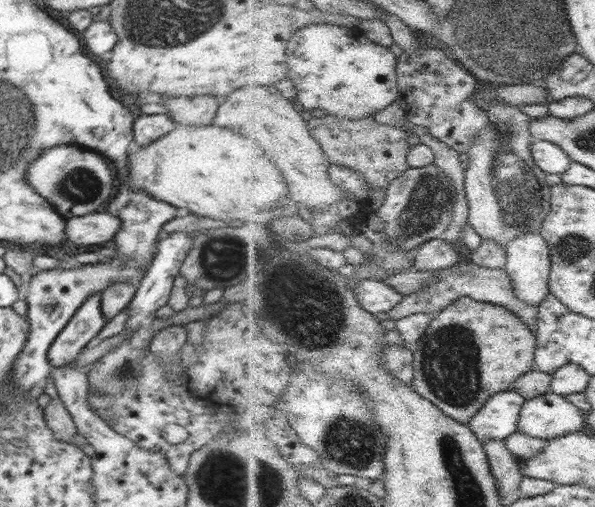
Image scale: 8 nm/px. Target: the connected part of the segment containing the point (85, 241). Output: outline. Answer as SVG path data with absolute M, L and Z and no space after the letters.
M105 209L65 219L65 235L70 248L78 244L88 246L89 244L103 244L115 236L120 228L121 222Z

